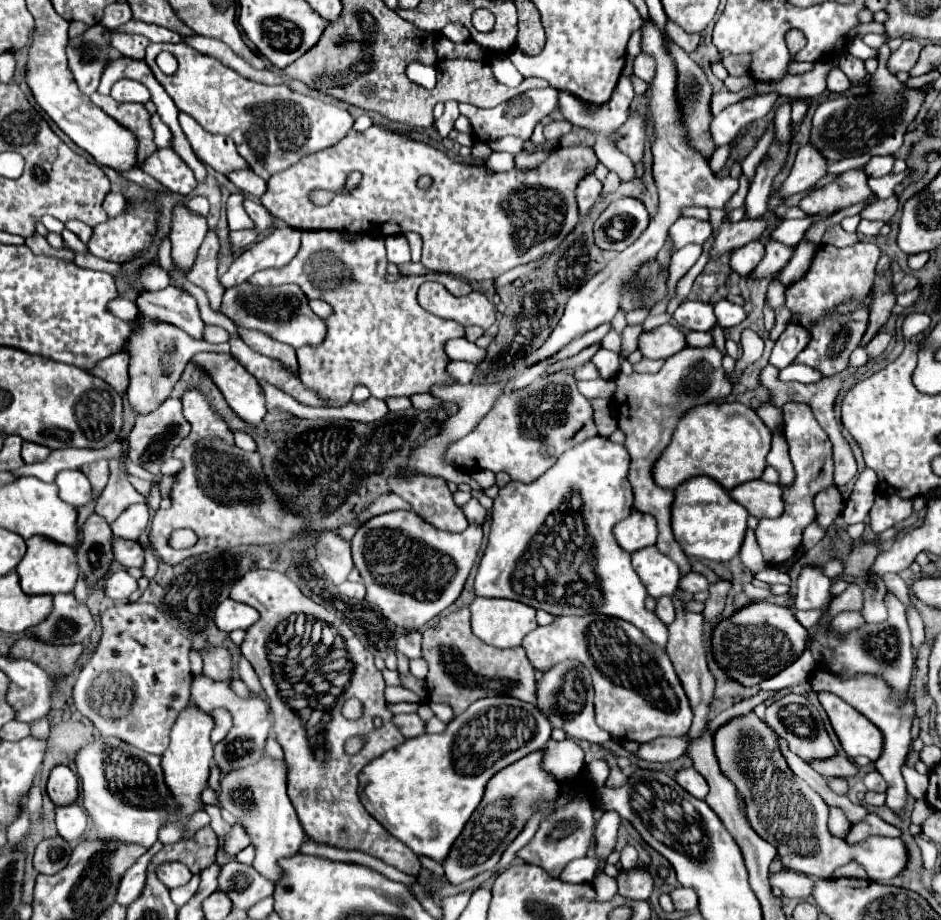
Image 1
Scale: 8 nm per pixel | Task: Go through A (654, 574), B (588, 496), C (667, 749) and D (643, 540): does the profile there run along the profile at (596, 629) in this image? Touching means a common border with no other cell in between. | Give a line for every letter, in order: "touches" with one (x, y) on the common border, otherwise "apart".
A: apart
B: touches (621, 619)
C: touches (663, 736)
D: apart

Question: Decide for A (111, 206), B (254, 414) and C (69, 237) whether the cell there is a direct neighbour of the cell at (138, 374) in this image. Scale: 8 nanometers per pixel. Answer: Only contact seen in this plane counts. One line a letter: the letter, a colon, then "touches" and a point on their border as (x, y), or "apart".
A: apart
B: touches (210, 352)
C: apart

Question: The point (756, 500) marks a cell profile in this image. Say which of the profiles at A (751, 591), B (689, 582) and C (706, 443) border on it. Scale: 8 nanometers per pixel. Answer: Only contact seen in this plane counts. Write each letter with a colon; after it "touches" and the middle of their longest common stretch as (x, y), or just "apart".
A: apart
B: apart
C: touches (745, 482)

